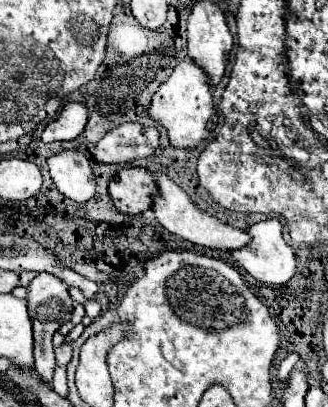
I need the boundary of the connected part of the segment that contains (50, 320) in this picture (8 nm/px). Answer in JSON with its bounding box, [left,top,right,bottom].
[26,274,74,384]

